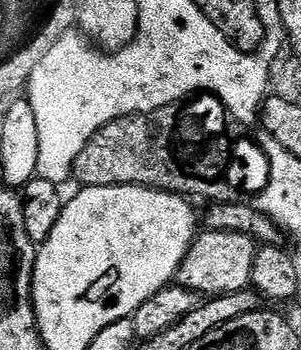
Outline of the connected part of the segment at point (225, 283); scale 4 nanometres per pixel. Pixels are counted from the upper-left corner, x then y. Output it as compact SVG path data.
M203 229L186 250L176 275L177 285L188 288L199 296L221 296L245 290L250 286L252 264L256 260L258 249L254 239L246 234Z

